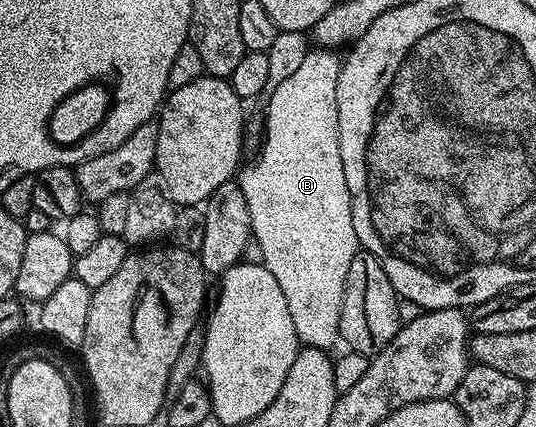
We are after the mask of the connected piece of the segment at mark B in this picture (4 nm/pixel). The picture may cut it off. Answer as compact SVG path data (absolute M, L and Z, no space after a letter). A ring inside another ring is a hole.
M331 49L308 50L305 62L285 81L270 88L267 115L262 116L263 130L259 159L238 172L237 182L249 211L253 242L261 247L263 266L277 277L281 293L289 305L289 317L297 329L300 344L325 352L340 342L341 305L345 281L353 257L361 249L353 229L353 213L345 169L341 165L339 122L337 121L337 81L341 59Z

